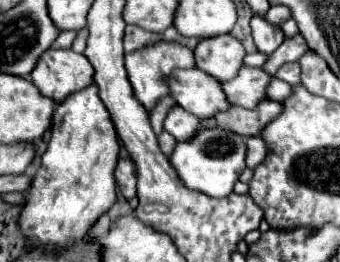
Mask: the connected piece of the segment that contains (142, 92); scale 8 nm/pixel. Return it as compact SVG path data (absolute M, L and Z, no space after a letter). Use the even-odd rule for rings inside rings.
M170 41L152 43L152 47L142 47L140 51L126 55L126 71L128 71L128 79L134 87L134 95L148 111L156 105L156 101L160 97L168 95L166 93L168 87L166 87L164 79L170 75L170 71L174 71L178 67L182 67L182 69L194 67L194 53L188 47L178 45L178 43L170 43Z

